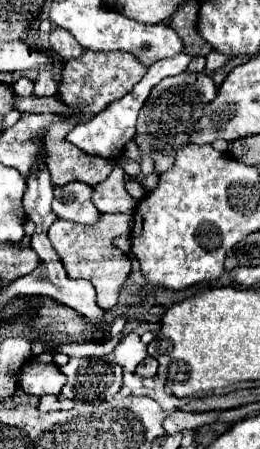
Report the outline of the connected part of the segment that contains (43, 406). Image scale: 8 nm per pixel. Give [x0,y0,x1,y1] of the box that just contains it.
[37,395,73,413]

